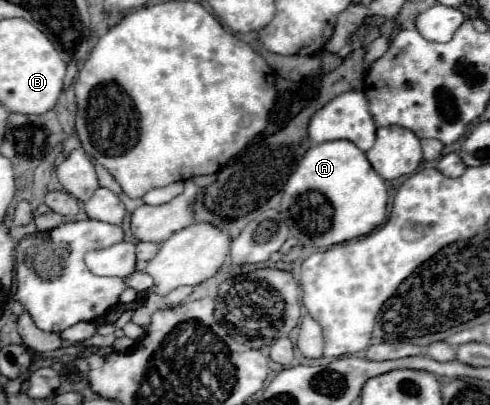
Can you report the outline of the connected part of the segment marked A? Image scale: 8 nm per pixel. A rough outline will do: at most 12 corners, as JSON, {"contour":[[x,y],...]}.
{"contour":[[350,140],[308,148],[282,190],[304,246],[366,236],[386,182]]}

